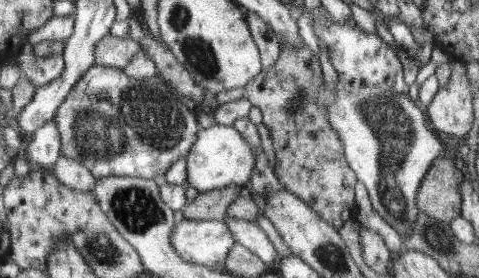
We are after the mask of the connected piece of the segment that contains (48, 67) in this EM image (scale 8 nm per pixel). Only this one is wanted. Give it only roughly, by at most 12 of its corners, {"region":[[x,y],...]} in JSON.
{"region":[[35,45],[19,53],[25,75],[39,88],[66,70],[65,54],[39,57]]}

